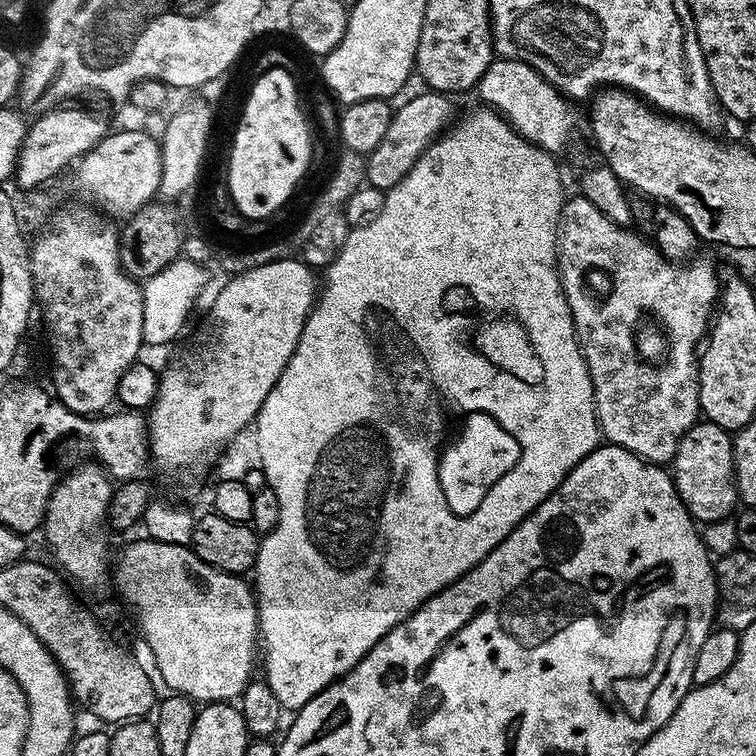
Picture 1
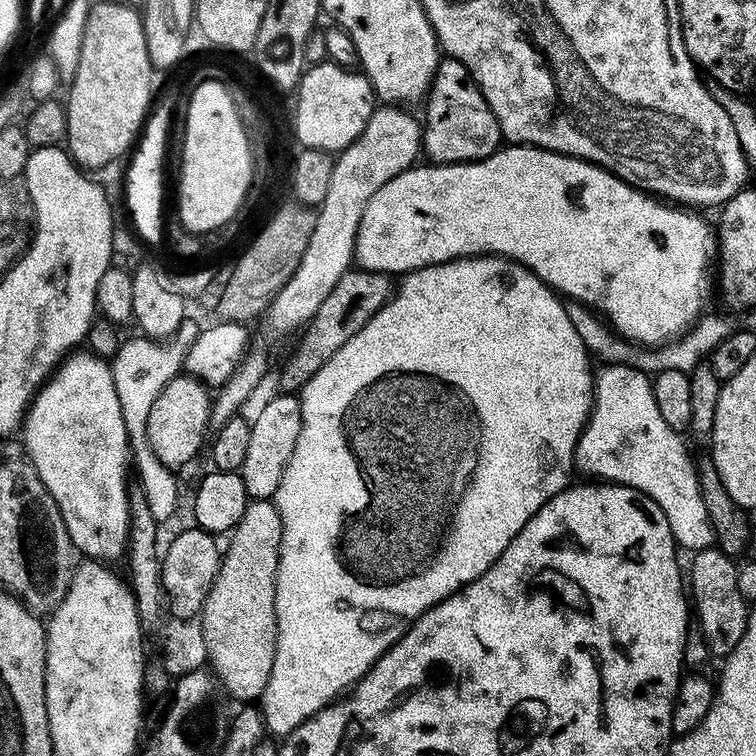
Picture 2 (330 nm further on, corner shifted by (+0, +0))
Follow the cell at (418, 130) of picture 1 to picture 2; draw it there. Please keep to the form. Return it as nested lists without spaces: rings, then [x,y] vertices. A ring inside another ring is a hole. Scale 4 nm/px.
[[[441,59],[422,115],[422,152],[433,164],[467,164],[494,154],[502,144],[500,127],[472,75],[462,62]]]

